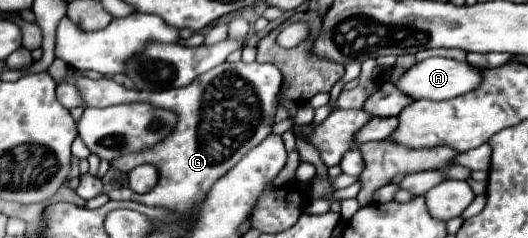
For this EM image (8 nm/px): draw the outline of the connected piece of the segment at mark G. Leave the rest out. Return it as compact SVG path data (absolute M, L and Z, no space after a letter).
M223 62L217 68L201 74L189 86L181 90L163 90L163 92L139 92L129 90L111 78L91 80L91 78L65 78L65 82L75 84L87 106L103 108L113 104L129 102L149 102L153 106L169 108L179 116L177 128L169 138L155 144L151 150L139 154L127 154L111 164L117 170L131 170L139 164L155 164L159 168L159 182L147 194L135 194L129 188L114 189L109 192L109 200L135 200L147 206L165 206L189 214L197 210L197 204L207 194L207 190L227 174L251 148L271 134L275 110L277 110L277 92L281 86L281 72L273 64L229 64Z

